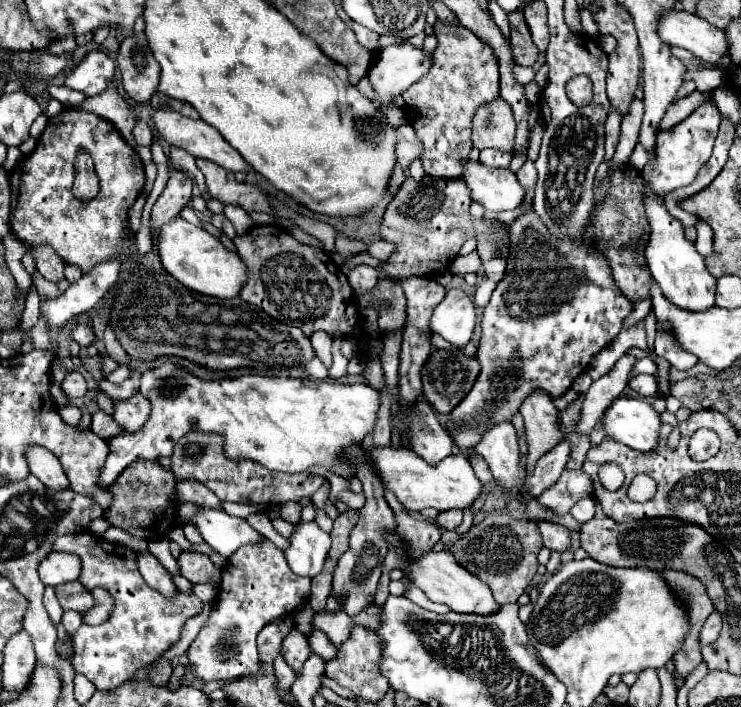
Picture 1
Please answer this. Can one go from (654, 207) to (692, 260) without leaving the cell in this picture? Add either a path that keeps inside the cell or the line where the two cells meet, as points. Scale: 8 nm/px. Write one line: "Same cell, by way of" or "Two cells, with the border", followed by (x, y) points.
Same cell, by way of (688, 259)

